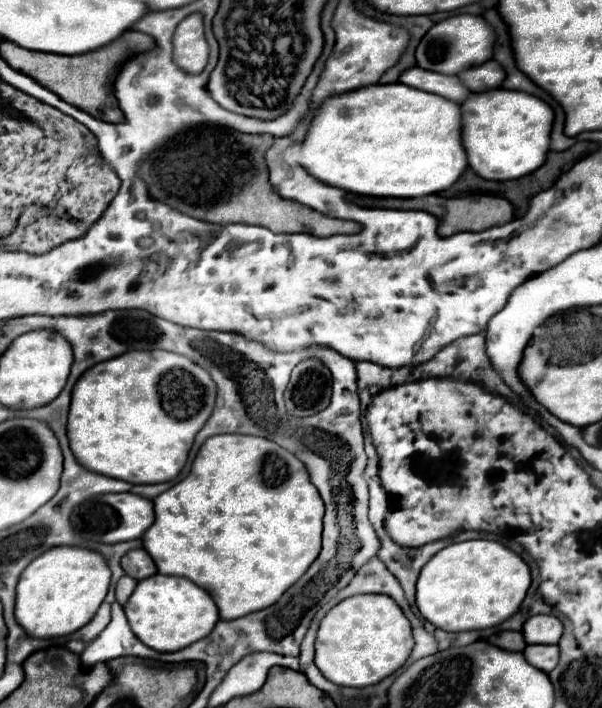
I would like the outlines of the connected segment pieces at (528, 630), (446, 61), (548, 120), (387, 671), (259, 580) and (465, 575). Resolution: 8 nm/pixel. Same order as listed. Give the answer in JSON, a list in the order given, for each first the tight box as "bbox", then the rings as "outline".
[{"bbox":[523,615,563,645],"outline":[[[533,615],[523,625],[523,637],[527,643],[555,645],[563,633],[563,625],[555,615]]]},{"bbox":[415,15,495,75],"outline":[[[453,15],[453,17],[447,17],[443,21],[435,23],[425,33],[421,43],[417,45],[415,59],[417,59],[417,65],[427,71],[457,75],[469,67],[475,67],[475,65],[489,61],[493,55],[493,43],[495,43],[495,33],[483,17],[479,17],[479,15]]]},{"bbox":[461,89,553,181],"outline":[[[491,89],[483,93],[471,93],[467,101],[461,101],[461,143],[467,153],[469,167],[483,179],[509,181],[519,179],[543,165],[549,153],[549,133],[553,125],[553,109],[535,95],[509,89]]]},{"bbox":[315,595,411,687],"outline":[[[353,595],[337,603],[319,623],[315,665],[335,685],[367,687],[397,671],[411,655],[411,625],[399,605],[383,595]]]},{"bbox":[143,435,323,621],"outline":[[[215,435],[215,437],[207,439],[201,445],[201,449],[199,449],[199,453],[197,453],[197,457],[195,457],[195,461],[191,465],[189,475],[185,479],[181,479],[179,483],[175,483],[165,493],[157,495],[153,499],[153,505],[155,505],[155,523],[143,535],[143,547],[153,557],[159,573],[161,575],[181,575],[181,577],[191,579],[199,587],[207,589],[211,593],[213,601],[219,607],[221,619],[227,619],[227,621],[229,619],[239,619],[243,615],[249,615],[253,611],[259,611],[259,609],[265,609],[269,605],[273,605],[311,567],[311,563],[317,559],[319,549],[321,549],[323,499],[321,499],[319,491],[309,481],[309,473],[307,473],[305,465],[293,453],[285,451],[277,443],[273,443],[269,439],[263,439],[263,437],[253,437],[253,435]]]},{"bbox":[417,539,531,631],"outline":[[[477,539],[441,549],[421,569],[417,581],[419,613],[443,631],[471,631],[495,627],[517,613],[531,585],[527,563],[509,547]]]}]

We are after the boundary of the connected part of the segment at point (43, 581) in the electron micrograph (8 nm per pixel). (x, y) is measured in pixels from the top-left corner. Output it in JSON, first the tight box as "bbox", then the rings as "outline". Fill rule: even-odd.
{"bbox":[15,547,111,639],"outline":[[[57,547],[39,555],[21,573],[17,585],[15,619],[33,639],[55,639],[85,627],[103,603],[111,581],[105,559],[81,547]]]}

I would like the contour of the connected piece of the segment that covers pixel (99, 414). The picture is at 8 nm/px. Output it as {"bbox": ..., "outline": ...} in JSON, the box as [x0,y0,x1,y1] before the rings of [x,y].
{"bbox":[67,349,215,483],"outline":[[[163,349],[127,351],[91,367],[75,383],[67,419],[67,437],[75,459],[85,469],[127,483],[163,483],[177,477],[187,461],[197,431],[205,425],[215,403],[215,383],[209,373],[183,355]]]}

